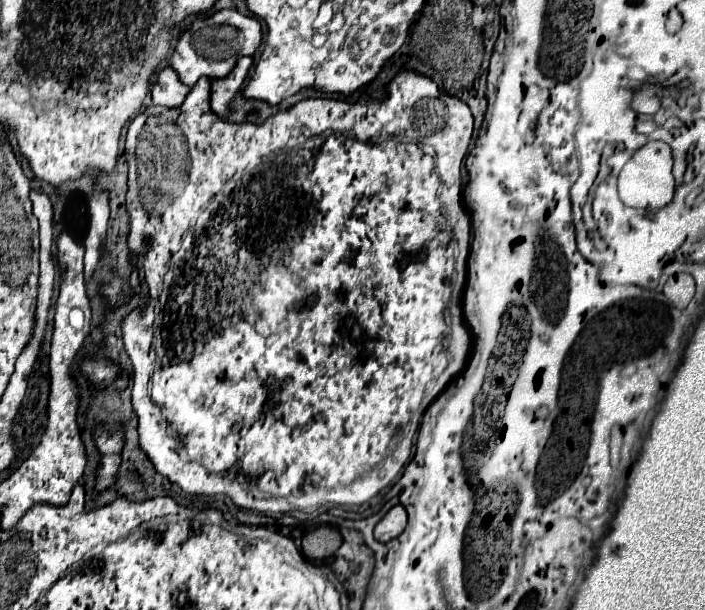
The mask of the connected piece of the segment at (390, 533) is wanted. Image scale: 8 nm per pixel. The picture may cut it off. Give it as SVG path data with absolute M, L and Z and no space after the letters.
M395 505L391 507L385 517L375 525L375 539L381 541L381 543L387 543L395 537L399 537L399 533L405 529L407 525L407 511L401 507L401 505Z

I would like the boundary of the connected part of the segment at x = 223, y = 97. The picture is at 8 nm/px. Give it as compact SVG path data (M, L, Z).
M239 57L235 67L227 77L211 79L211 107L219 117L225 117L229 113L229 101L239 93L239 87L243 87L249 69L253 67L251 57Z

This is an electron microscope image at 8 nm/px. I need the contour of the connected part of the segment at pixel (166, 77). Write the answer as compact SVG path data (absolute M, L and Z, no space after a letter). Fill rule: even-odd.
M163 67L157 71L157 77L151 85L151 99L155 105L177 107L179 103L183 103L185 93L187 85L179 83L179 77L175 77L175 71L171 71L171 67Z

